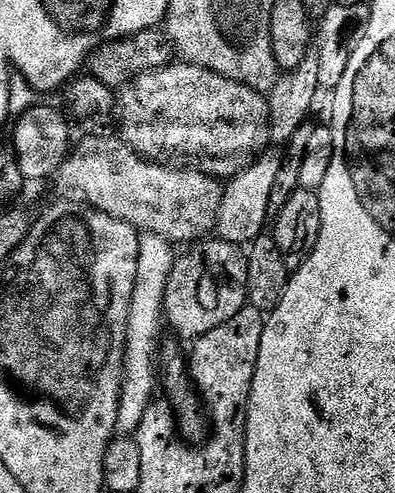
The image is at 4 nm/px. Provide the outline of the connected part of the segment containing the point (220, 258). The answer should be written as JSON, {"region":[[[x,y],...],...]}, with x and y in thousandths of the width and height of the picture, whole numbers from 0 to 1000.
{"region":[[[544,483],[532,491],[504,491],[476,519],[453,519],[443,546],[423,574],[428,586],[428,637],[418,649],[438,649],[448,661],[448,677],[476,694],[549,669],[554,661],[590,647],[628,615],[625,606],[625,527],[605,521],[608,505],[590,495],[567,495]]]}

